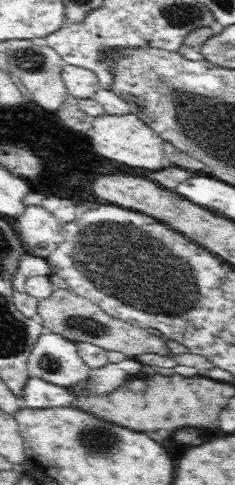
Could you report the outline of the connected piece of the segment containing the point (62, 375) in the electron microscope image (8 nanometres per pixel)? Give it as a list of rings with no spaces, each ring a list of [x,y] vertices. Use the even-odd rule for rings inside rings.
[[[56,333],[38,337],[28,357],[28,376],[70,388],[89,377],[90,369],[80,358],[74,342]]]

